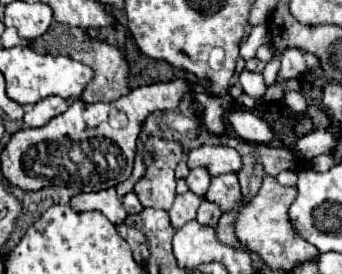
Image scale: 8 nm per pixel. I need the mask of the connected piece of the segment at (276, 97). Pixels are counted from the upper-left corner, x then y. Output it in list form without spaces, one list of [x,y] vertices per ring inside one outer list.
[[[278,80],[266,90],[266,100],[280,102],[280,100],[284,100],[284,94],[290,90],[300,90],[300,82],[298,80],[282,80],[282,82]]]

